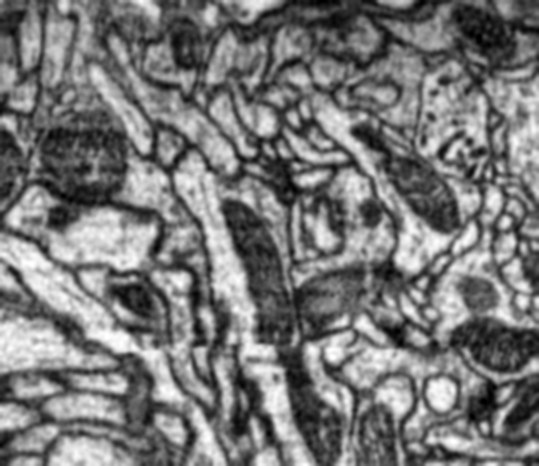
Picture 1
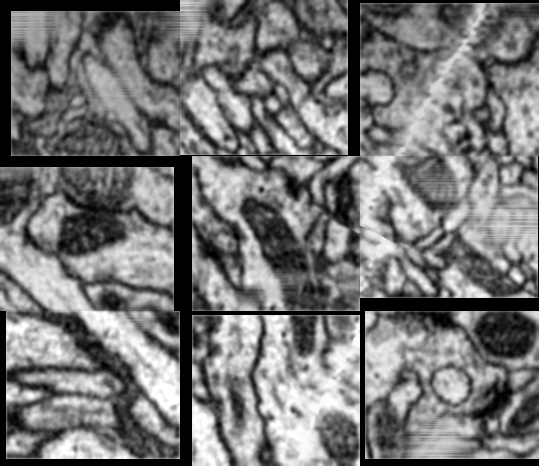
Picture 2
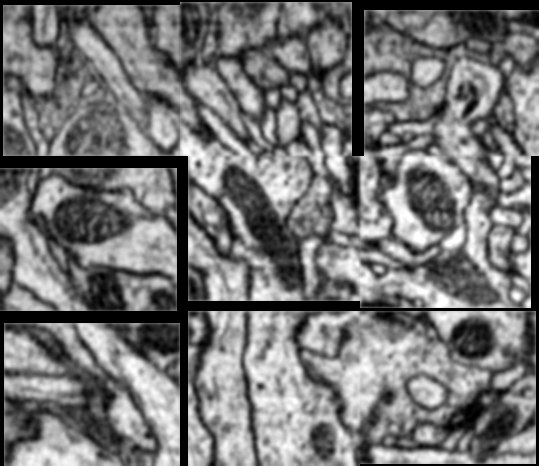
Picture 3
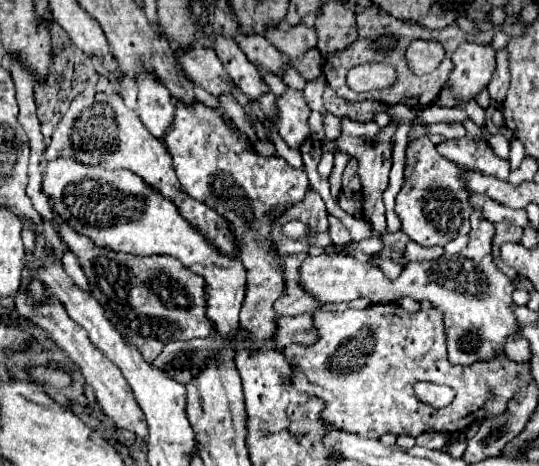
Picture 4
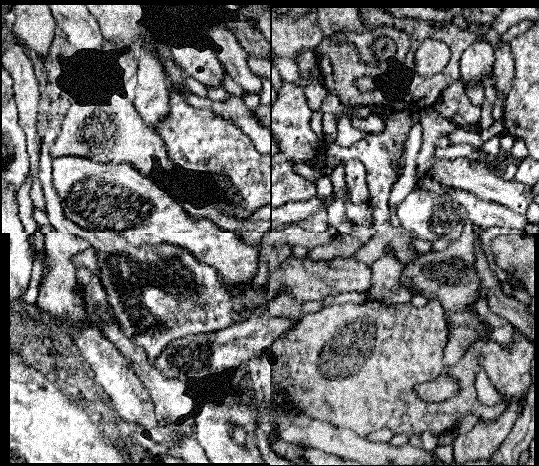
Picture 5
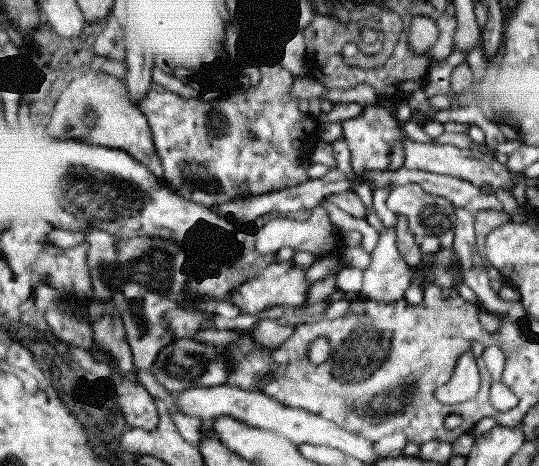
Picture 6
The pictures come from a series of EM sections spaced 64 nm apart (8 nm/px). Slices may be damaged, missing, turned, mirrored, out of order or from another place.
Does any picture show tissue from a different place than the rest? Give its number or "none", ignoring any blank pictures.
none

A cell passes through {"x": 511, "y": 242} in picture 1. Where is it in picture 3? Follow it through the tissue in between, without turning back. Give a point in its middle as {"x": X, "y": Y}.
{"x": 500, "y": 237}

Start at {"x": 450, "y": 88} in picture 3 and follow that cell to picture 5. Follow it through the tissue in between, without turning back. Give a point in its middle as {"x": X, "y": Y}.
{"x": 479, "y": 59}

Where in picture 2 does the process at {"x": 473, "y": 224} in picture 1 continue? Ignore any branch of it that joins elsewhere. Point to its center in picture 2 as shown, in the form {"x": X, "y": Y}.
{"x": 459, "y": 216}

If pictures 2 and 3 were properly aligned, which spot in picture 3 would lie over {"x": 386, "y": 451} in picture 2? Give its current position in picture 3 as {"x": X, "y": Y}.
{"x": 363, "y": 458}

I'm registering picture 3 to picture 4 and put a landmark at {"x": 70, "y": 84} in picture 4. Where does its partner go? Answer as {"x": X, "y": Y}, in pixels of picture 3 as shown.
{"x": 72, "y": 88}

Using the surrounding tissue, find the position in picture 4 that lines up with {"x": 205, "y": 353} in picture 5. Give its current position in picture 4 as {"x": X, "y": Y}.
{"x": 196, "y": 357}

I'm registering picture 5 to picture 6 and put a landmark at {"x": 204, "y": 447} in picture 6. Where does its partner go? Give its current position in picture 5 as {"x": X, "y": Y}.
{"x": 203, "y": 441}

